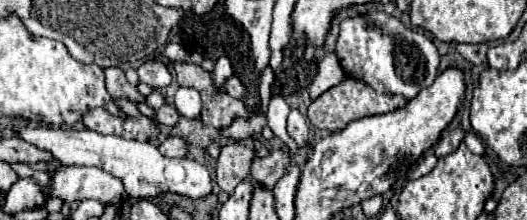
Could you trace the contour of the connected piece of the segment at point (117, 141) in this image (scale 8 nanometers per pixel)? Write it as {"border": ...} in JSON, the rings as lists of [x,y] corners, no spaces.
{"border":[[[21,126],[17,136],[25,142],[51,152],[65,166],[97,166],[105,172],[117,176],[129,198],[153,198],[161,192],[175,192],[189,198],[203,198],[211,192],[209,170],[189,158],[167,158],[157,152],[151,142],[125,140],[121,136],[105,136],[91,130],[63,130],[63,128],[43,128],[43,126]]]}

